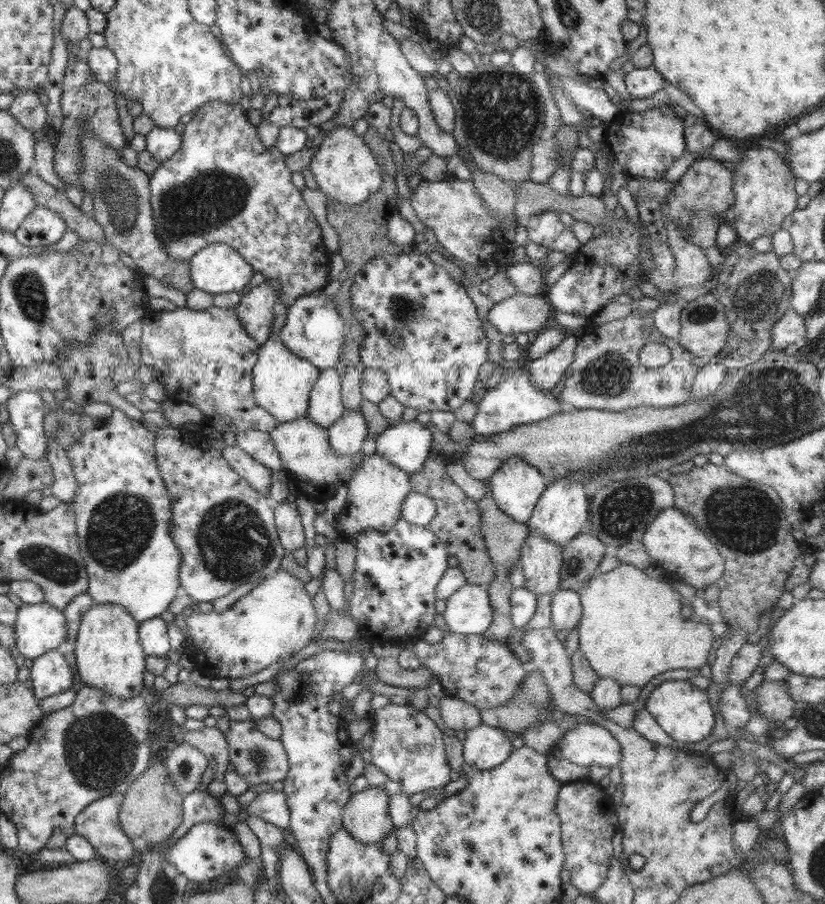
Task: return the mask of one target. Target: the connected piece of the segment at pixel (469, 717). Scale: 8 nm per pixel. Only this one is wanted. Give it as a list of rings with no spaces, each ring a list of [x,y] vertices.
[[[446,696],[441,699],[438,707],[444,724],[456,732],[467,731],[481,725],[479,708],[459,698]]]

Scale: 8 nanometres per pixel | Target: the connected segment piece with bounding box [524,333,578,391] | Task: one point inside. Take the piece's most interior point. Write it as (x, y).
(546, 371)

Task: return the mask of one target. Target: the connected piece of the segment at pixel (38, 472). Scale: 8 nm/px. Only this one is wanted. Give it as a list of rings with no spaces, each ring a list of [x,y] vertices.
[[[44,456],[44,460],[30,460],[25,457],[12,470],[10,481],[3,490],[3,496],[18,500],[23,498],[27,492],[42,491],[50,487],[54,479],[47,456]]]

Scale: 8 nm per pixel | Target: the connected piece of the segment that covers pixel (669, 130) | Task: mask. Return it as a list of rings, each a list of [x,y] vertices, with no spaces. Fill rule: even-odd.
[[[669,104],[641,112],[620,111],[611,122],[605,125],[603,138],[613,152],[616,162],[622,166],[625,173],[650,180],[666,180],[664,172],[668,170],[674,160],[686,154],[687,146],[684,135],[684,120],[676,115]]]

